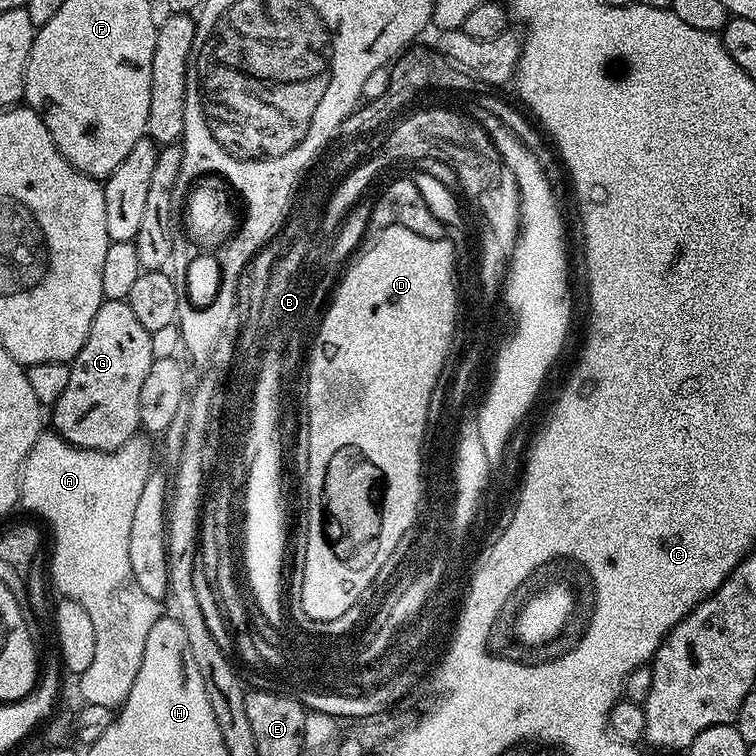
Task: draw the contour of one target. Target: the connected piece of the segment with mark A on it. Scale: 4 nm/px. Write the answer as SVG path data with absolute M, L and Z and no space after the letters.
M44 430L34 442L28 457L24 459L24 470L20 474L20 504L28 507L32 512L37 512L42 519L48 520L53 534L56 535L56 549L52 552L52 580L56 583L57 590L61 592L59 595L69 600L77 600L82 606L82 610L86 610L86 614L90 614L90 623L94 626L94 662L78 676L81 701L84 704L106 706L113 710L119 709L130 694L130 686L134 686L134 678L138 678L138 670L142 666L142 654L146 650L146 634L150 634L154 622L159 620L162 615L161 601L150 598L150 594L144 593L142 586L138 586L138 582L134 582L134 570L130 570L130 522L134 519L134 509L142 494L142 486L146 486L146 478L154 471L152 444L147 439L151 440L147 435L137 434L131 436L118 450L99 452L98 450L75 448L73 444L68 444L61 436L56 435L55 431Z

